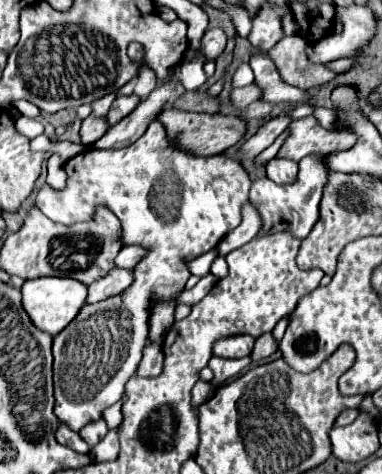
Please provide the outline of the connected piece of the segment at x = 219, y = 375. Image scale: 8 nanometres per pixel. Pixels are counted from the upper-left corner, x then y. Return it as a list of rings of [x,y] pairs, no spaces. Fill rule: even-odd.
[[[212,357],[208,367],[214,371],[214,385],[222,385],[224,381],[236,377],[244,367],[248,367],[252,363],[252,357],[244,357],[244,359],[220,359],[220,357]]]

